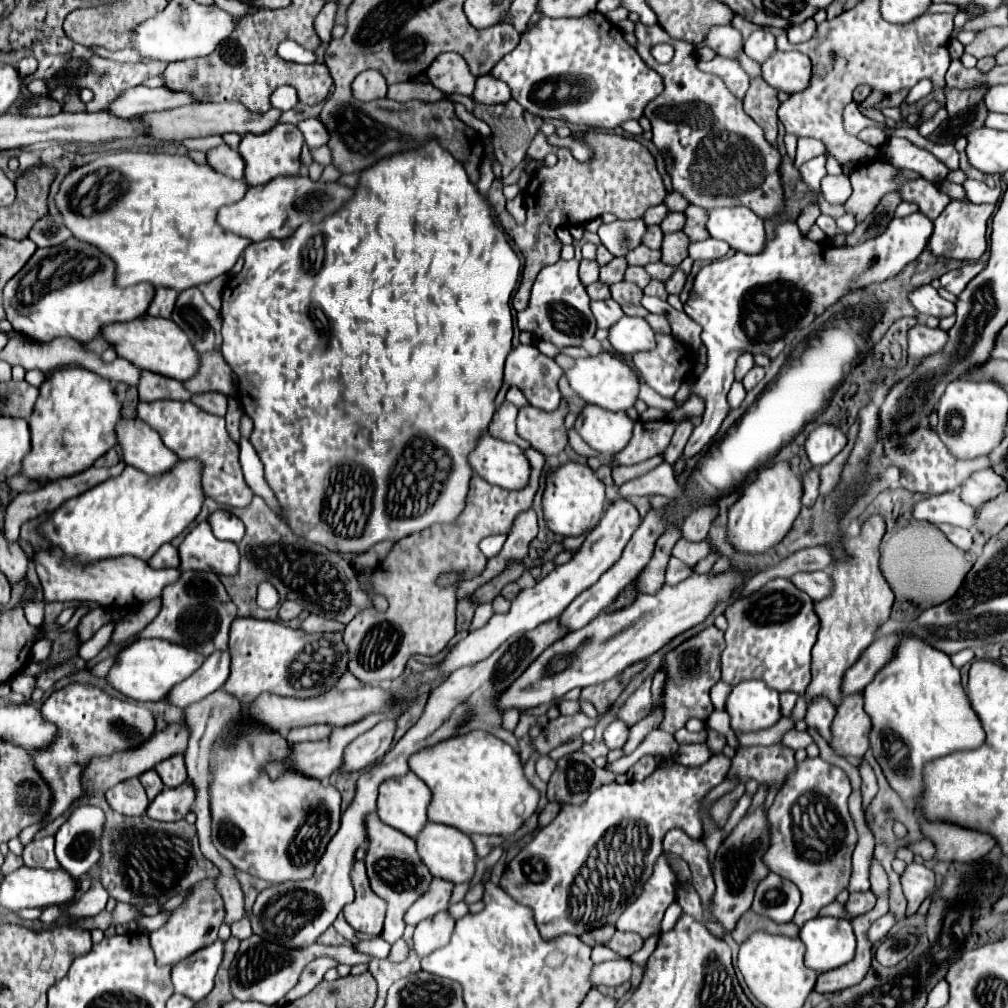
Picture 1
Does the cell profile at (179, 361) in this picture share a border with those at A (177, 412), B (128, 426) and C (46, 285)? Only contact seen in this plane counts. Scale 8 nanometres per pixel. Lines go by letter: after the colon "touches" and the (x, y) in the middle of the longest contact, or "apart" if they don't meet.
A: apart
B: apart
C: touches (121, 322)

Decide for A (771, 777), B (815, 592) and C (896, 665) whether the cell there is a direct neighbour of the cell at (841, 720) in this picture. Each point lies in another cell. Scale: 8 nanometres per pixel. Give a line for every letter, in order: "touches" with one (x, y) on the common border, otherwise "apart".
A: apart
B: apart
C: touches (869, 717)

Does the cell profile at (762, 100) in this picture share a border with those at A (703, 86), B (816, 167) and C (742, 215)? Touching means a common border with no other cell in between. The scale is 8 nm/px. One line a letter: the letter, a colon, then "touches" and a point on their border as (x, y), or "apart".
A: touches (757, 124)
B: apart
C: apart

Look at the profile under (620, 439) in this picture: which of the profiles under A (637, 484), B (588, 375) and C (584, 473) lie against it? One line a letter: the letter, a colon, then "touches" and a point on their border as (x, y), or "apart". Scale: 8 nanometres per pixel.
A: apart
B: touches (605, 408)
C: apart

